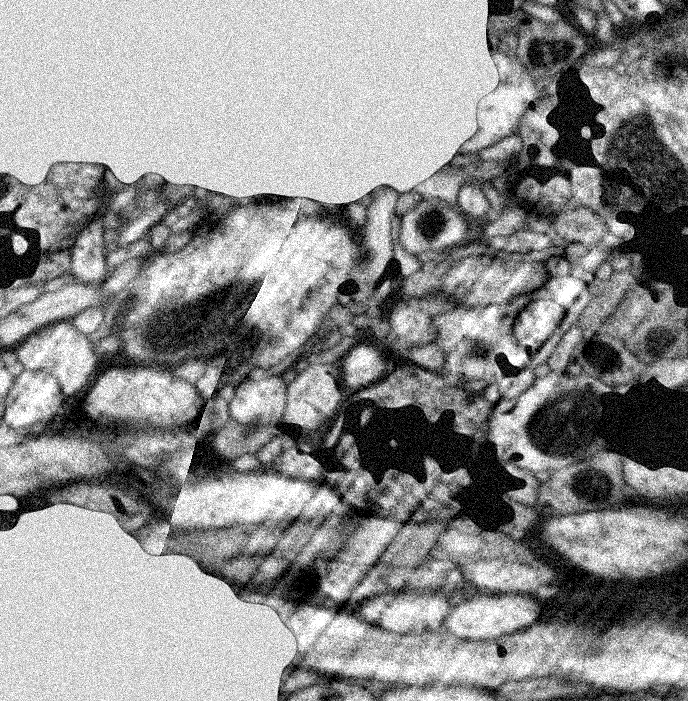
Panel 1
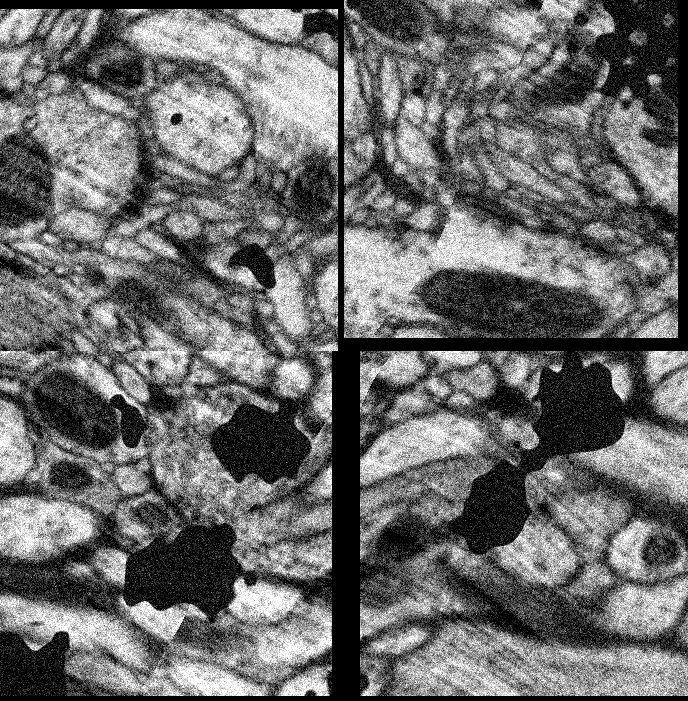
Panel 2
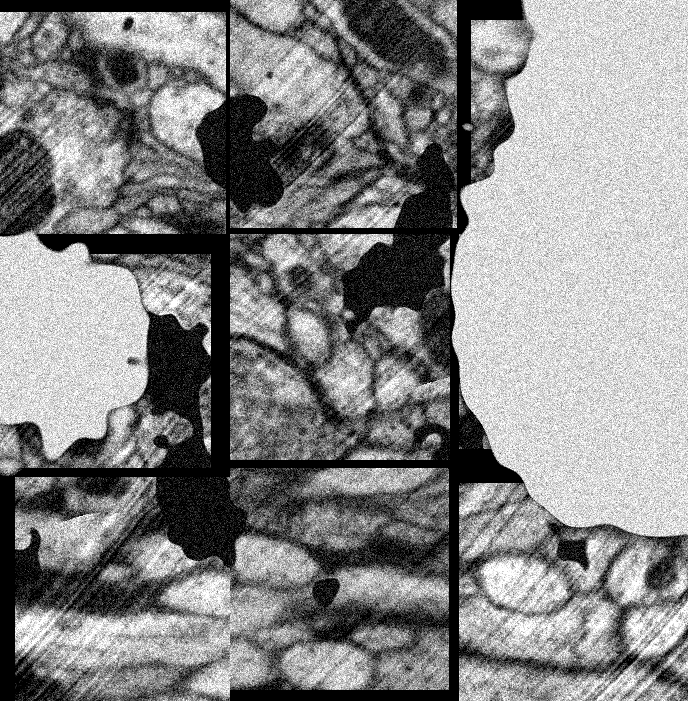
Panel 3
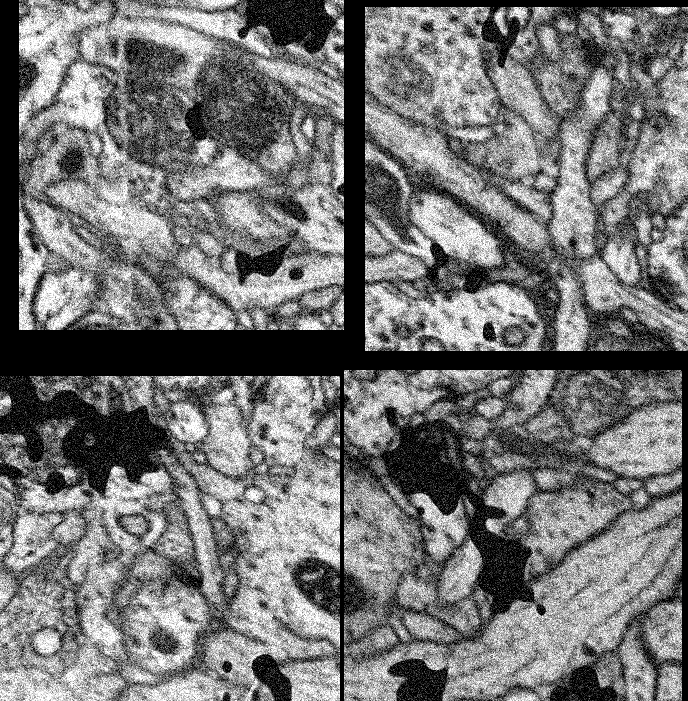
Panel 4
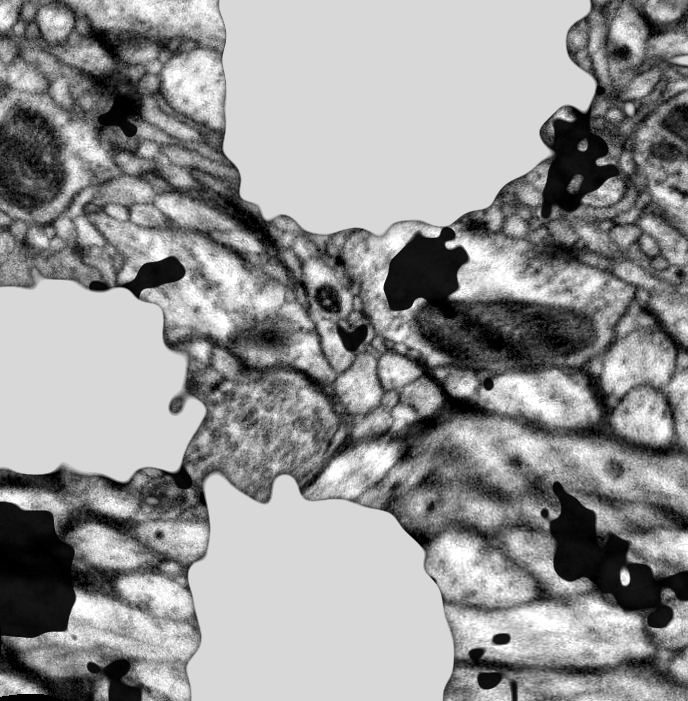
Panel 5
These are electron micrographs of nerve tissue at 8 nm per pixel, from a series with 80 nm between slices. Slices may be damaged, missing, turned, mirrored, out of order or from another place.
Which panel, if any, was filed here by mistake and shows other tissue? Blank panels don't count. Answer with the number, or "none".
4

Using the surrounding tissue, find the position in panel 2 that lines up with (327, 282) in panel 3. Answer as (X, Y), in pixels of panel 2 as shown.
(325, 336)

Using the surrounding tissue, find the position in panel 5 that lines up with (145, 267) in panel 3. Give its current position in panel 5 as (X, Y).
(195, 246)

